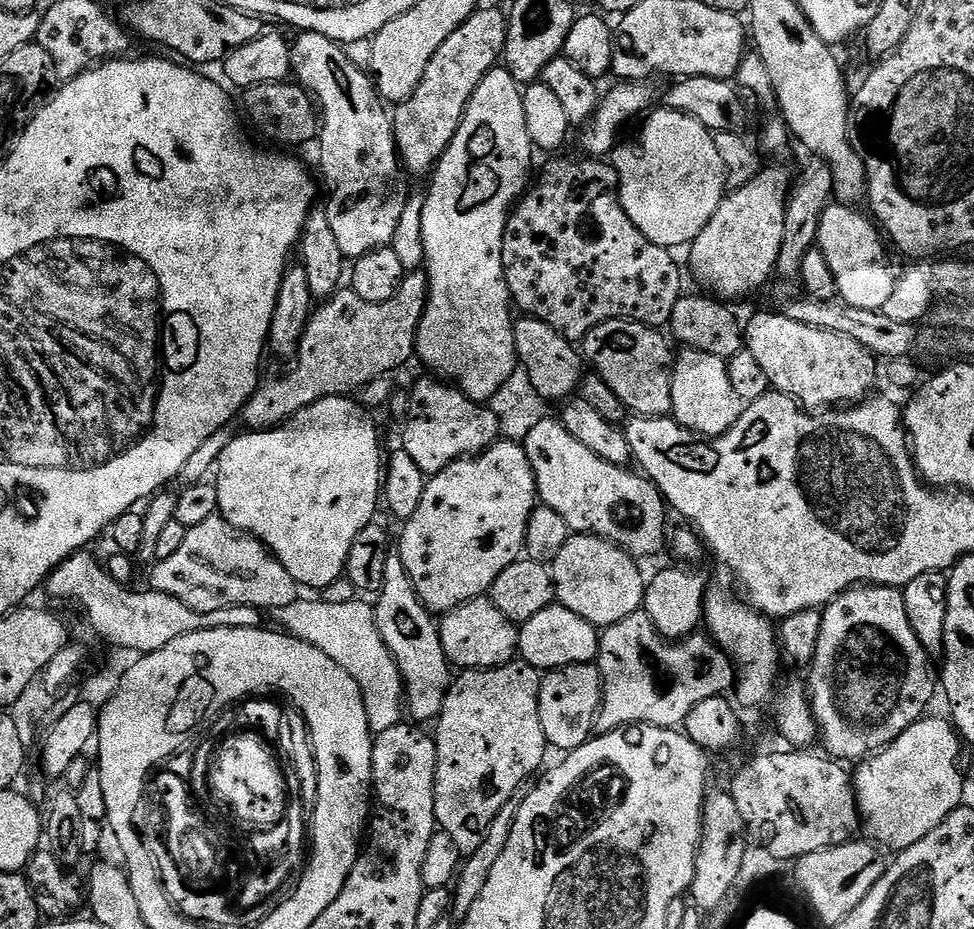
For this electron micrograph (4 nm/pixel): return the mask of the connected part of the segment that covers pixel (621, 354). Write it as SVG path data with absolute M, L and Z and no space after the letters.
M611 320L600 324L582 341L582 356L590 368L592 363L591 371L600 376L606 386L622 398L625 409L636 416L667 417L672 411L673 365L670 356L668 360L668 344L660 334L647 324Z

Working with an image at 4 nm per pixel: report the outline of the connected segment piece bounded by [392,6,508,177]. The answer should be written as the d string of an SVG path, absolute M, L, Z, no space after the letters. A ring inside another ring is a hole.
M487 6L477 8L474 15L466 18L466 22L462 26L458 26L458 30L454 30L454 34L450 34L450 38L446 38L446 42L442 42L442 46L438 46L434 58L430 58L430 66L426 66L426 74L422 74L422 82L418 82L414 94L410 94L410 98L395 105L392 116L392 133L396 135L396 150L400 154L400 163L407 175L409 172L412 176L426 175L425 177L427 177L440 163L450 142L454 142L454 134L458 134L458 126L466 114L466 106L470 102L474 90L478 90L482 78L486 78L486 74L501 63L507 33L508 17L503 11L499 12L498 9L487 8Z

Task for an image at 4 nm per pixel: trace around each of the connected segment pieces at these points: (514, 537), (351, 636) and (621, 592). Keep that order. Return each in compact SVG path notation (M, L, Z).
M507 438L497 440L486 451L480 452L476 456L466 456L462 460L454 461L450 466L446 466L446 470L431 477L424 485L422 502L418 502L418 510L414 510L412 517L403 521L404 533L400 536L400 549L398 549L400 561L406 566L406 574L425 608L433 614L453 612L459 604L465 604L478 599L479 596L491 593L492 583L498 578L498 574L502 574L502 570L506 570L506 566L510 566L515 560L521 559L522 553L525 551L527 526L531 520L532 512L537 507L536 479L534 478L534 470L530 466L530 458L526 458L523 443L516 441L515 444L514 441L507 440Z
M298 598L290 602L290 606L271 609L270 616L276 619L277 629L286 629L287 635L296 636L302 642L322 650L326 658L334 658L334 662L338 662L338 666L342 666L342 670L346 670L346 674L358 682L358 690L362 690L366 706L368 725L373 733L378 733L390 730L390 726L398 726L405 719L404 680L386 642L382 642L382 634L378 634L375 607L364 600L367 599L326 602L323 598Z
M569 535L566 546L550 561L556 600L566 610L574 610L578 618L586 618L597 630L608 628L622 618L641 611L644 606L646 576L640 573L637 561L629 552L600 536Z

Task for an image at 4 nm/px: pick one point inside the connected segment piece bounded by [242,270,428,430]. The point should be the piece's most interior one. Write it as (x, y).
(348, 342)

